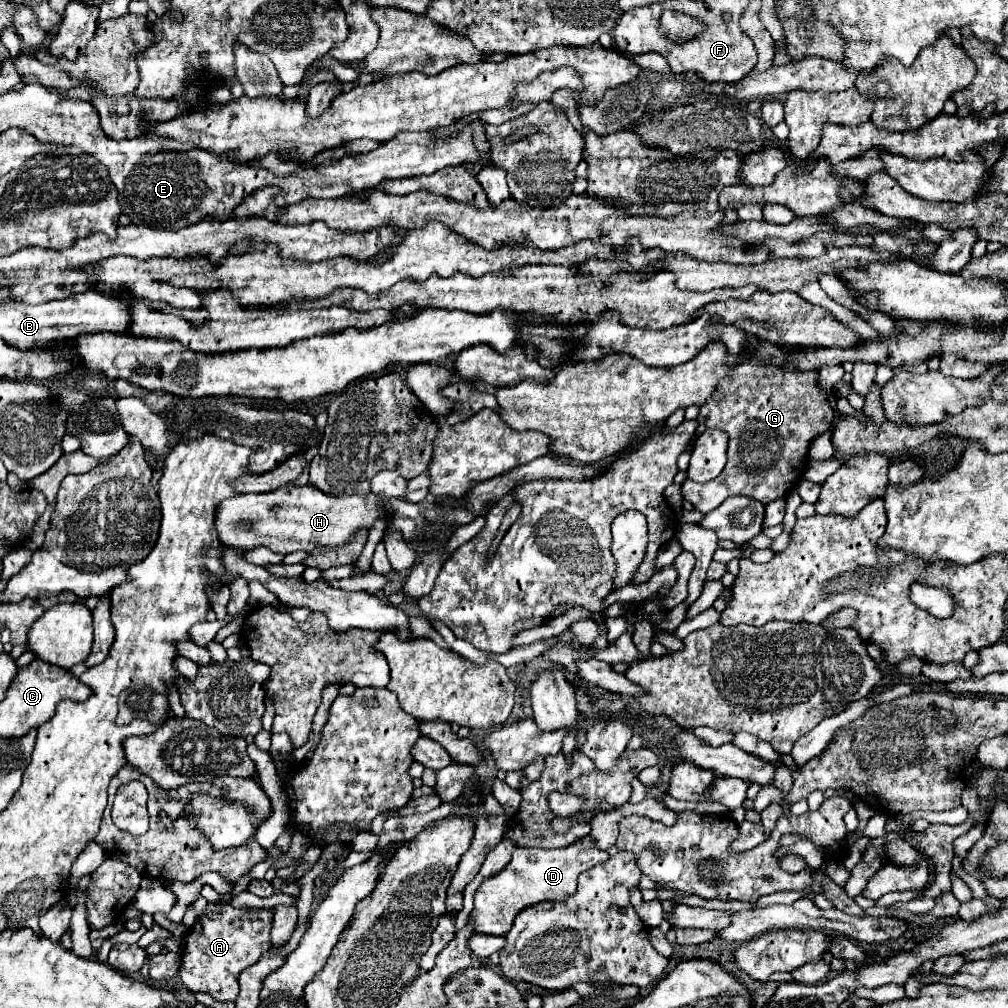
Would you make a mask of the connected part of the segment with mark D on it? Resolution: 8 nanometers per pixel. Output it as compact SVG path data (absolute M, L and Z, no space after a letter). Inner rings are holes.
M586 835L583 838L571 843L569 847L563 847L563 849L539 849L539 847L515 847L515 853L513 853L513 859L511 863L501 871L497 873L495 877L491 879L485 879L481 883L481 887L477 889L475 893L475 907L473 907L473 913L471 913L471 919L475 923L475 931L477 933L487 933L487 935L507 935L507 931L513 927L513 919L515 915L525 909L525 907L531 907L535 903L541 903L541 901L567 901L573 893L575 893L575 885L577 885L577 877L591 869L593 865L599 865L603 861L607 861L609 855L607 851L599 849L597 843Z

